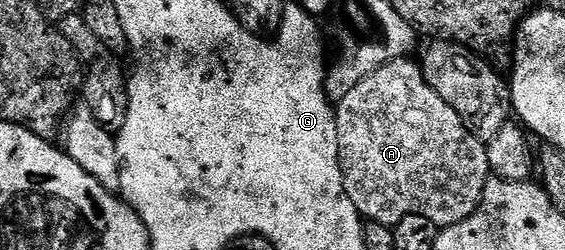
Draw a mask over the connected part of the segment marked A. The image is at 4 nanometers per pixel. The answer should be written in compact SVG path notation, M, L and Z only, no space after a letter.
M394 58L336 103L342 184L363 220L394 228L404 217L428 217L439 229L464 221L482 204L482 190L492 178L486 143L466 128L464 121L428 85L413 58Z

